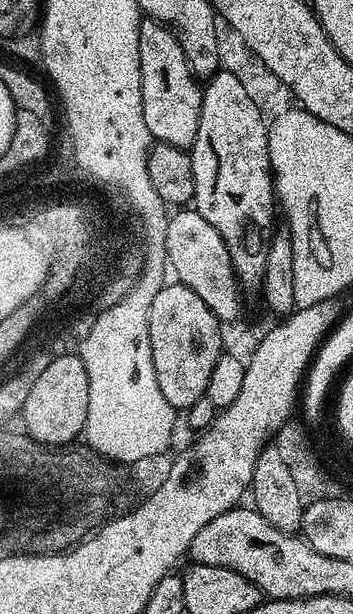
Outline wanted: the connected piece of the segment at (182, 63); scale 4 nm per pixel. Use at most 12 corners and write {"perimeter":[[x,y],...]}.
{"perimeter":[[139,22],[152,141],[190,149],[203,88],[166,24]]}

